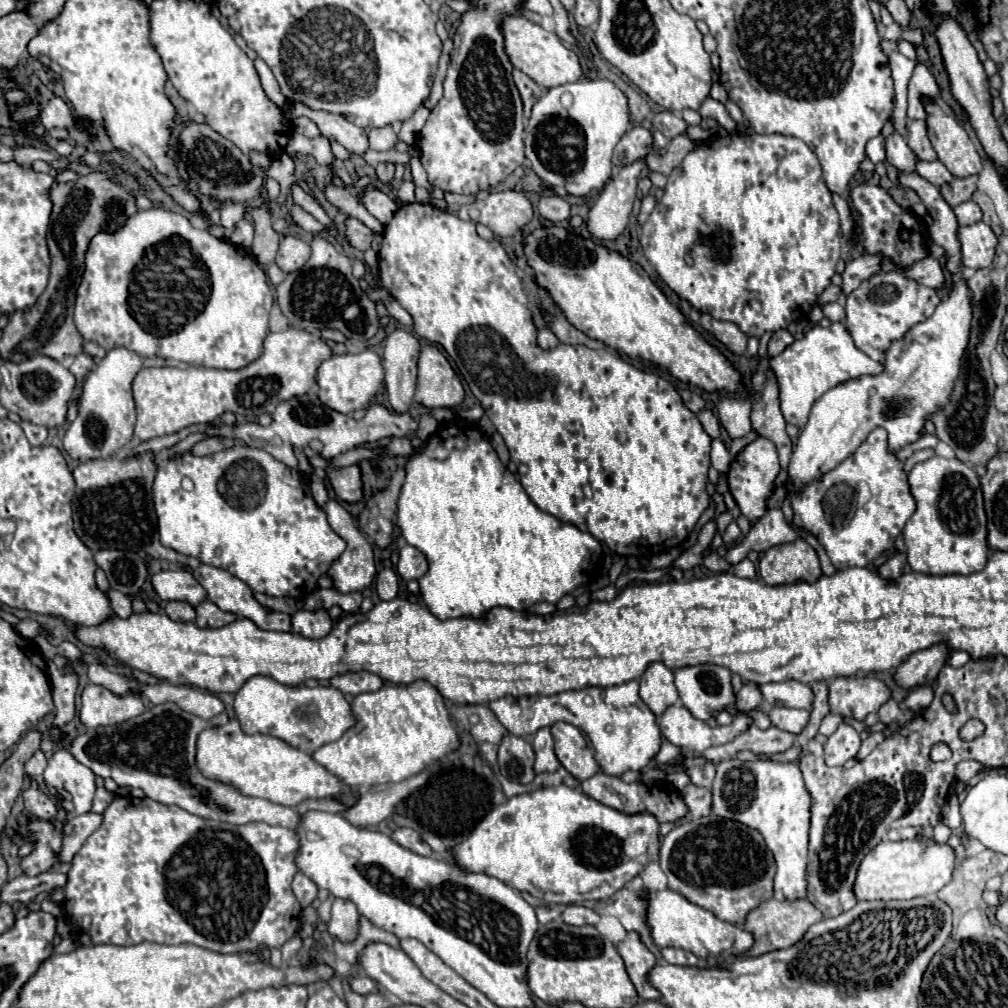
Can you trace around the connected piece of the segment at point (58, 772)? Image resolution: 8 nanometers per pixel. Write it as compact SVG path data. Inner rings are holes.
M56 749L48 759L48 767L44 771L44 781L48 787L56 791L64 791L70 795L76 815L82 815L92 809L96 775L78 763L66 749Z

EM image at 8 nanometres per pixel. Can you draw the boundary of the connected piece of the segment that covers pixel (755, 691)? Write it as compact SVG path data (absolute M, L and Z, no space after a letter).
M744 683L742 689L736 693L736 709L738 711L752 711L762 705L760 687L752 683Z

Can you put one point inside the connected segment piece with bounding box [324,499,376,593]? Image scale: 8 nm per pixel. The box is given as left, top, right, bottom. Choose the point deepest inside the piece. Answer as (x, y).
(354, 571)

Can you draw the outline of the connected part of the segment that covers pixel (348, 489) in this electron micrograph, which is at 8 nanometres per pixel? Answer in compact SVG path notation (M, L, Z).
M350 465L344 469L326 469L332 487L342 501L360 501L362 499L362 481L360 481L360 469L358 465Z

